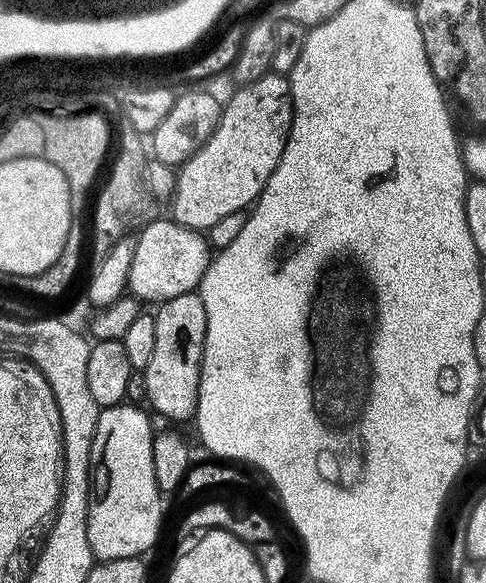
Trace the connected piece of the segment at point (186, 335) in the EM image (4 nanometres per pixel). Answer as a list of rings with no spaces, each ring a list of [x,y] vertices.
[[[199,293],[183,294],[159,303],[155,315],[158,341],[154,343],[150,364],[142,372],[147,405],[172,422],[184,422],[187,418],[189,421],[198,404],[200,369],[206,344],[206,304]]]

